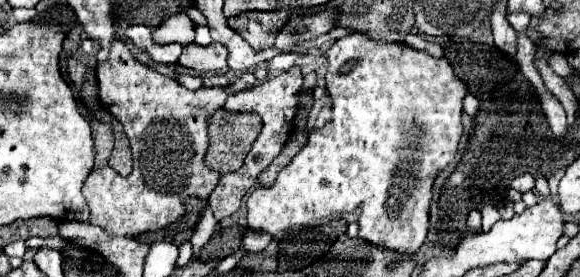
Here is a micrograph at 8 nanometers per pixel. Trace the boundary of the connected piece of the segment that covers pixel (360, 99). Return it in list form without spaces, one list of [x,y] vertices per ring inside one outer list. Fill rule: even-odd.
[[[363,32],[339,38],[327,50],[327,60],[327,90],[333,102],[331,120],[323,128],[309,132],[307,144],[279,172],[277,180],[269,188],[259,186],[249,194],[247,226],[257,232],[277,234],[291,226],[311,224],[313,220],[325,218],[333,212],[361,206],[363,228],[359,228],[359,238],[381,248],[413,254],[427,238],[433,182],[457,152],[463,134],[461,106],[469,88],[457,78],[445,58],[437,60],[425,50],[415,50],[403,42],[375,40],[371,36],[363,36]],[[349,62],[353,62],[351,72],[341,74],[341,68]],[[405,168],[417,180],[405,180]]]

